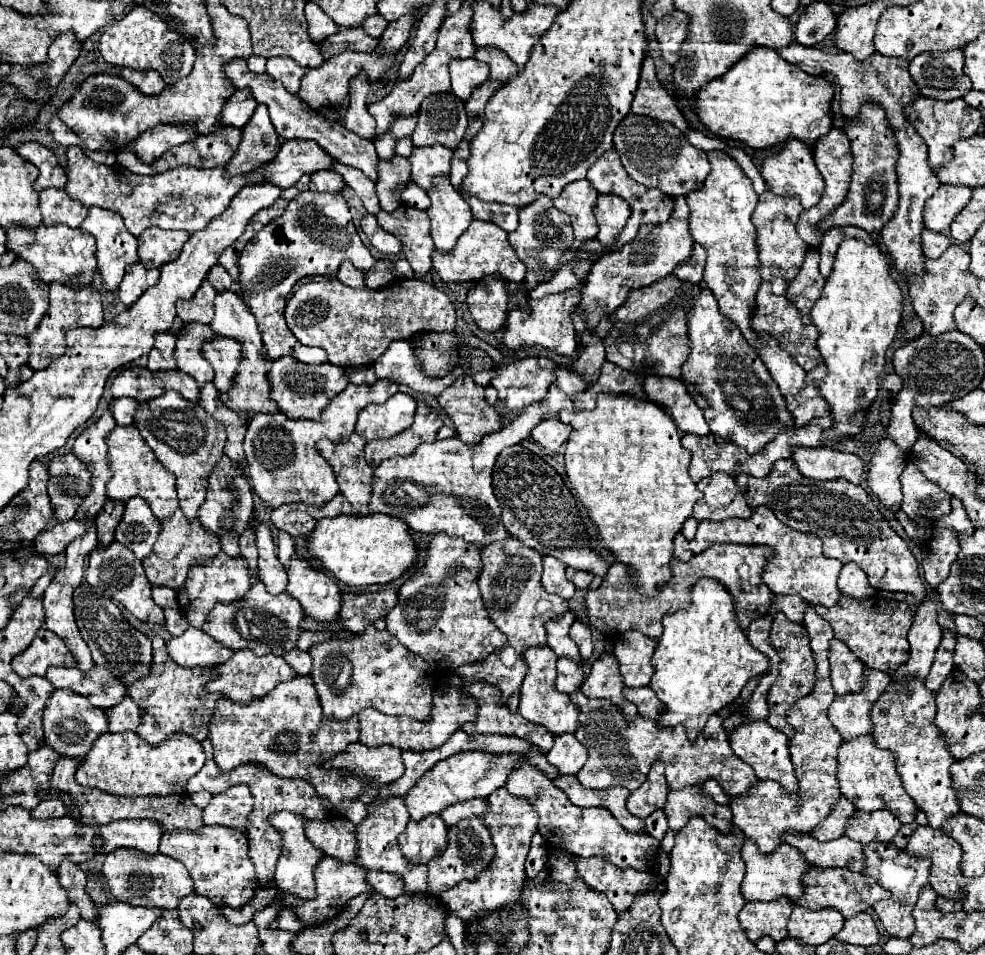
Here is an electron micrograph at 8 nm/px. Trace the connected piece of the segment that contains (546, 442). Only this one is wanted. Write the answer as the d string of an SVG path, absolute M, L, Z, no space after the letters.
M551 418L537 424L531 432L531 438L549 452L557 452L561 444L569 438L569 434L571 434L571 426L563 424L559 418Z

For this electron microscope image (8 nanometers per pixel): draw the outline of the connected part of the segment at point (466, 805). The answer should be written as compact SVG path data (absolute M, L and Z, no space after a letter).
M473 798L473 800L467 800L467 802L457 802L453 806L447 806L447 810L443 810L443 814L439 814L439 816L447 824L447 828L451 828L459 820L473 818L473 816L481 816L485 810L487 810L487 800Z

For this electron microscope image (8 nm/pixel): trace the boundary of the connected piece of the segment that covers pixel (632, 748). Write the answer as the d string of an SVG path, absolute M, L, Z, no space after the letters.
M577 690L571 694L571 702L579 708L579 730L575 732L575 738L583 742L589 752L585 766L577 774L579 782L585 788L605 790L613 786L625 786L633 792L643 784L643 780L647 780L653 762L665 764L665 776L673 790L679 790L687 784L703 784L713 778L725 788L731 798L735 798L757 782L757 776L751 766L737 758L731 750L727 734L721 726L723 720L717 714L709 718L697 742L687 742L683 726L661 730L655 726L655 720L647 720L641 716L627 720L607 698L593 700L587 698L581 690Z

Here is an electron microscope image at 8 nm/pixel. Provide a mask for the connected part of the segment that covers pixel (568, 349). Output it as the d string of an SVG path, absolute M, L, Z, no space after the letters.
M581 286L559 292L559 294L549 294L541 300L533 300L533 314L529 314L527 310L513 308L507 318L503 344L509 346L511 350L519 350L521 346L527 348L527 346L539 344L549 350L557 350L557 354L561 356L571 356L577 350L577 340L575 340L575 328L571 326L569 316L573 308L579 304L579 300L581 300Z

